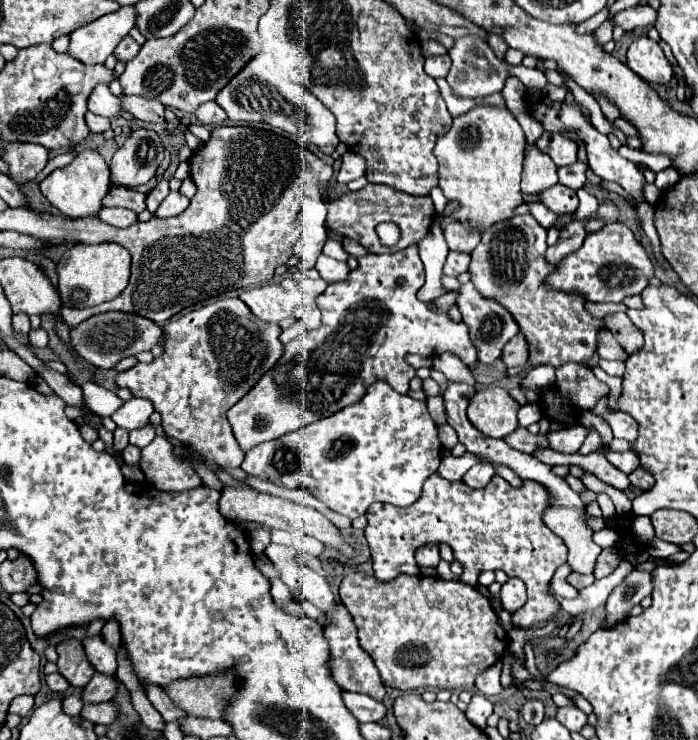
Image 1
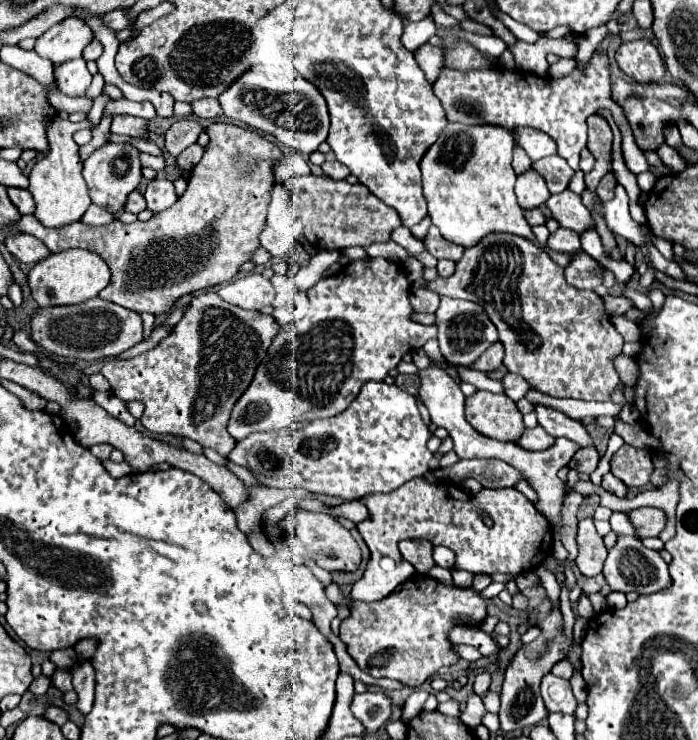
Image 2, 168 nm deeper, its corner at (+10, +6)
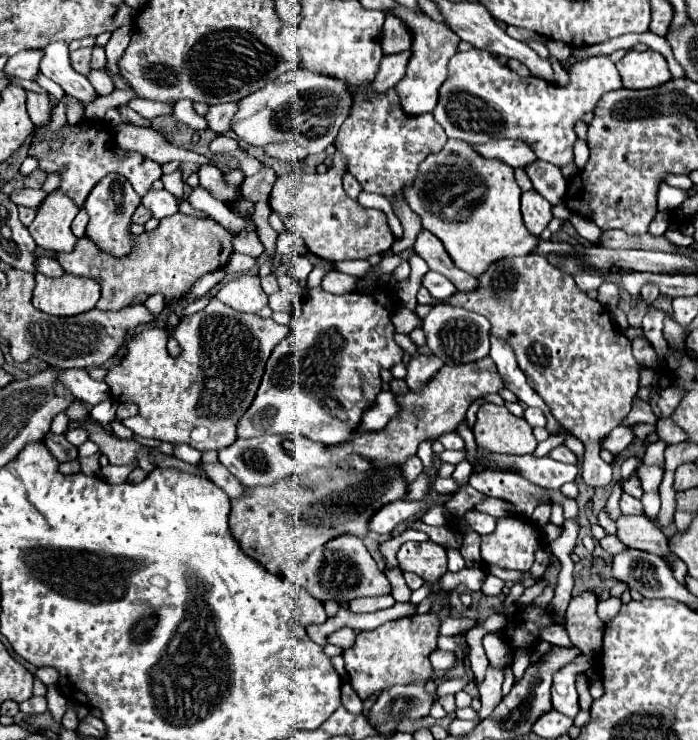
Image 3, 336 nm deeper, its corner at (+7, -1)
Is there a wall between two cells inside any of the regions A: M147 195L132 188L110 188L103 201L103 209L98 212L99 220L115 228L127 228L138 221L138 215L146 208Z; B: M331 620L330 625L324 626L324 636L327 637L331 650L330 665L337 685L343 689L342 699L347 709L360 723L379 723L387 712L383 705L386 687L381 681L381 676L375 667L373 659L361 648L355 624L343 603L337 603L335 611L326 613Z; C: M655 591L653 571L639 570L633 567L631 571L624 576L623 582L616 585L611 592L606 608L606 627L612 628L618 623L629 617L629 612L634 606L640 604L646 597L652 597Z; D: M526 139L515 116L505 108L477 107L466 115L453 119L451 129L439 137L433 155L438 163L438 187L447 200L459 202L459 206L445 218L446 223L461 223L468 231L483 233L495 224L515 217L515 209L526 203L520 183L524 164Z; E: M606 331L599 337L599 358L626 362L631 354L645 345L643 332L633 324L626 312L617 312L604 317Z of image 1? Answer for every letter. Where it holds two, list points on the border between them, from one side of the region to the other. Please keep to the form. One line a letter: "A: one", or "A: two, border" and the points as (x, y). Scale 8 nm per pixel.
A: two, border (104, 207), (126, 207), (137, 215)
B: two, border (344, 691), (366, 693), (382, 701)
C: one
D: one
E: two, border (606, 329), (617, 342), (630, 354)

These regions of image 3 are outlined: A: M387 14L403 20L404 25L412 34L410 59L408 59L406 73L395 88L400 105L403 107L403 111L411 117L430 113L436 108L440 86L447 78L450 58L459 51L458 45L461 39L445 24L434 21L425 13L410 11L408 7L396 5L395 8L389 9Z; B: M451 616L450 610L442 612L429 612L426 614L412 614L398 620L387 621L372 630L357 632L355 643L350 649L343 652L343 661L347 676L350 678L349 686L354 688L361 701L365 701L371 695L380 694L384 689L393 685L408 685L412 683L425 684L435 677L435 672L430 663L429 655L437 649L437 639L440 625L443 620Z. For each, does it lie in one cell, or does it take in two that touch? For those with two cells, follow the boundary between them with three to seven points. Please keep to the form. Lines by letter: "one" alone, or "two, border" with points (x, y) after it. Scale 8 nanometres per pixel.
A: one
B: one

